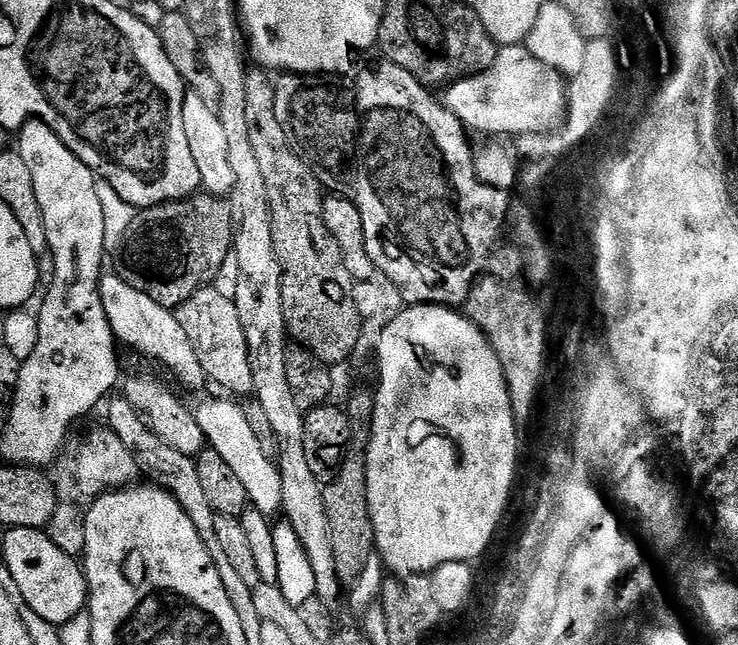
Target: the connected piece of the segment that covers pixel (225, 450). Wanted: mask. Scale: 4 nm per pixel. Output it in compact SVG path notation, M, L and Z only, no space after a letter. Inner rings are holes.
M208 396L200 405L195 405L194 413L198 426L202 426L205 441L226 462L238 482L242 482L245 497L250 501L251 507L257 512L273 514L281 509L282 484L277 465L264 453L265 445L256 437L254 430L250 430L250 422L246 422L246 414L243 407L232 400L223 400L220 396ZM252 499L252 500L251 500Z

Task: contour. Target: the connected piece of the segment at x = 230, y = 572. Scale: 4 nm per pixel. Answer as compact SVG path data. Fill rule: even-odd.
M116 394L113 400L105 402L104 416L108 419L105 421L109 430L118 434L118 438L122 438L122 446L126 446L129 457L135 463L137 460L156 479L153 481L164 491L170 493L184 507L190 522L194 522L194 526L218 570L218 578L222 578L222 586L226 586L226 594L230 594L230 602L238 610L241 622L245 626L251 625L254 616L250 611L252 596L249 583L245 580L245 577L238 574L238 570L234 570L234 565L226 559L222 546L218 546L218 538L214 538L214 518L216 514L212 503L209 502L202 490L195 459L182 454L182 450L174 450L174 446L162 442L162 438L158 438L158 434L154 434L154 430L148 424L148 421L138 414L138 410L134 410L134 406L130 406L130 402L124 399L123 395Z

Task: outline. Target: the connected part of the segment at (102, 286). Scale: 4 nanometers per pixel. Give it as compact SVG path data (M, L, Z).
M108 274L104 281L99 281L98 293L108 315L113 337L145 352L152 360L160 360L162 367L169 368L182 383L189 384L190 387L196 388L200 383L205 383L202 362L198 362L198 354L194 354L194 346L190 346L190 338L186 338L186 330L182 330L171 307L163 308L156 301L159 299L155 295L130 286L115 274Z

